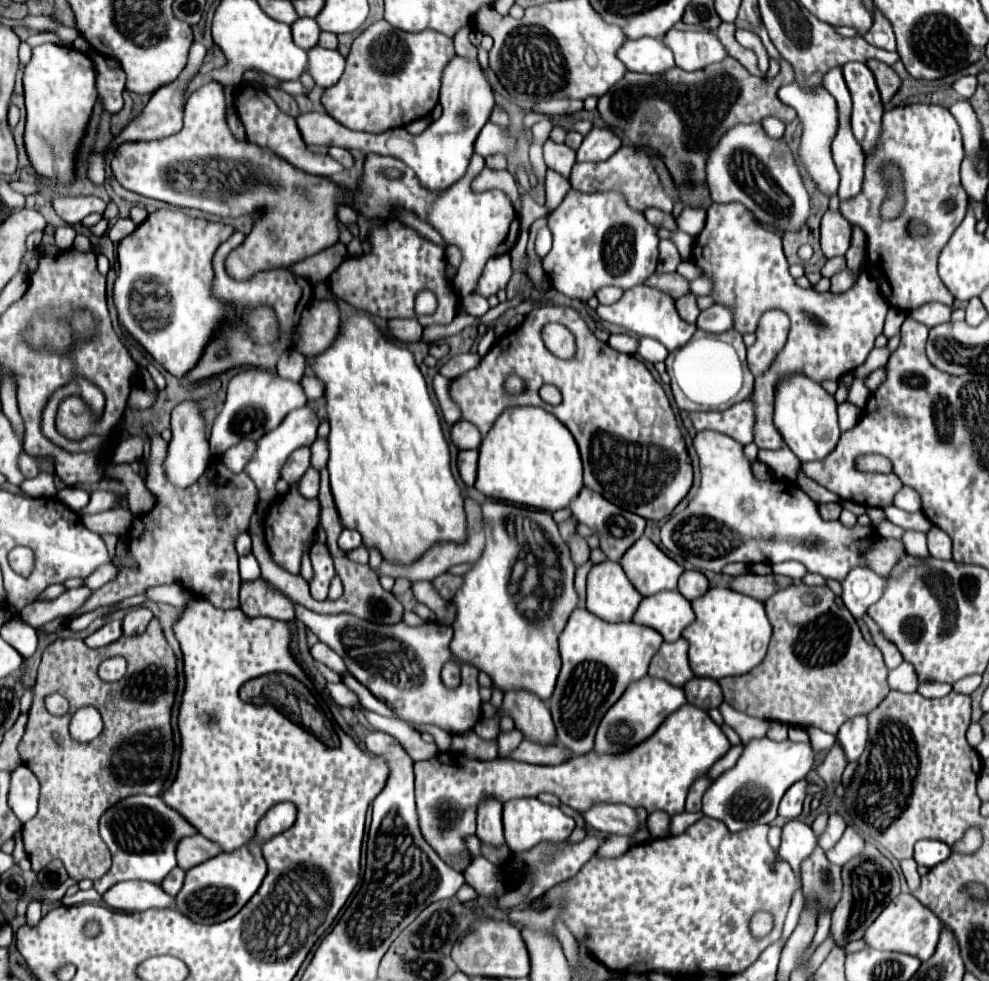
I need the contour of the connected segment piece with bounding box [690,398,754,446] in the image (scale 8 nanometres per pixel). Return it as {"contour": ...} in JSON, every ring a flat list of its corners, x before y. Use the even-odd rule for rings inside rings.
{"contour":[[750,398,724,412,690,412,690,420,696,430,722,432,742,446,754,440,754,406]]}

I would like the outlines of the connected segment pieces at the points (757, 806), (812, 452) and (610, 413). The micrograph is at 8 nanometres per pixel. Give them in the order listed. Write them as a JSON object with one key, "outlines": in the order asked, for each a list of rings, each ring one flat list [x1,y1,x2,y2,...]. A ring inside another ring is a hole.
{"outlines":[[[754,738,744,744,738,762,716,778,710,790,706,790,702,802,706,806,702,806,702,812,724,822,730,832,740,832,754,824,770,824,778,814,778,804,784,792,794,782,802,780,812,770,812,764,812,748,806,742,772,742,768,738]],[[788,374,774,390,774,426,800,462,822,460,836,448,840,438,836,400,806,374]],[[542,306,534,308,530,314,526,314,524,322,500,336,494,344,494,348,480,360,476,368,470,372,458,376,450,384,450,396,454,402,458,402,458,408,462,410,462,418,472,422,482,436,490,430,494,420,512,406,542,406,544,410,552,412,574,436,582,462,584,462,584,486,600,492,604,498,612,500,616,506,630,510,646,520,662,520,666,518,690,492,694,482,694,468,686,450,686,442,682,438,682,432,678,428,676,416,670,408,670,402,662,390,662,386,652,378,650,370,644,366,642,360,622,354,608,346,606,342,598,340,586,326,586,322,580,318,580,314,572,308,564,306],[548,322,564,324,574,336,578,354,572,360,560,360,554,354,550,354,542,342,540,330],[508,376,518,376,524,380,526,388,522,394,510,396,504,388,504,382],[554,384,562,392,562,402,558,406,548,406,538,396,540,386]]]}

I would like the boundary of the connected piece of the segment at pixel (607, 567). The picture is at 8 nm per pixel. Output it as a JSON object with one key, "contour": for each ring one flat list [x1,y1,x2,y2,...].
{"contour":[[618,562,594,564,586,582,586,608,606,622,630,622,642,596]]}

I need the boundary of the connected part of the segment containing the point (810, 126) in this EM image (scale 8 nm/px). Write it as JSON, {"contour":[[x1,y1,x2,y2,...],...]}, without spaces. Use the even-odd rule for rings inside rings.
{"contour":[[792,82,790,86,782,86,778,90,778,98,792,106,796,112,798,112,798,118,804,126,802,130,802,142,800,142,800,158,802,158,802,164,806,166,810,178,818,184,818,188,828,194,828,196,834,196,836,190,838,190,838,184,840,184,840,174,834,166,834,160,832,160,832,140,838,132,838,110,836,110,836,102,834,98,822,88,818,88,816,92,806,92,802,90,796,82]]}

